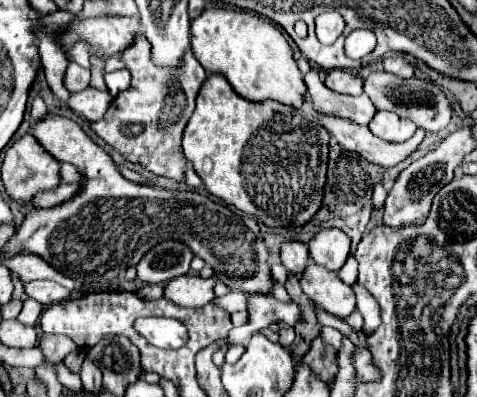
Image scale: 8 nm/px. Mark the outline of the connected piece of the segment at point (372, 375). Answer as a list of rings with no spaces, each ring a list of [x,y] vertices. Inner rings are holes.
[[[355,348],[354,367],[356,367],[356,377],[358,381],[378,381],[382,375],[374,365],[372,353],[366,348]]]

